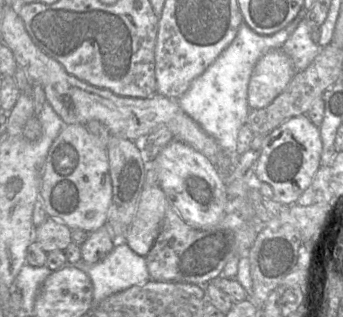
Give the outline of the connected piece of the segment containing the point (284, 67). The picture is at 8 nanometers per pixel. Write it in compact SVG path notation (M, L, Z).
M282 48L273 49L256 63L248 84L247 101L251 109L270 105L290 83L296 71Z

